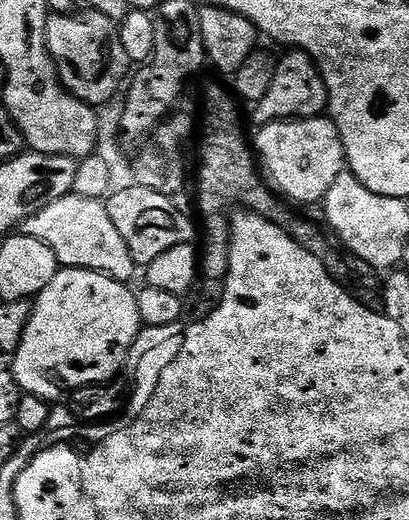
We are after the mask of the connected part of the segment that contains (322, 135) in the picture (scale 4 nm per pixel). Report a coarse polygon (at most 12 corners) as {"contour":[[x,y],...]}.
{"contour":[[330,116],[274,121],[253,137],[267,184],[320,204],[345,171]]}

